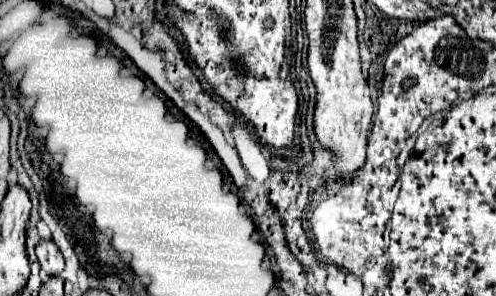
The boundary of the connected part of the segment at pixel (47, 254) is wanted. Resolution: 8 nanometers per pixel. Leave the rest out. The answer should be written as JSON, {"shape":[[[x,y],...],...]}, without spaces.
{"shape":[[[52,239],[40,241],[36,245],[36,255],[44,275],[60,275],[60,271],[64,269],[64,257]]]}

